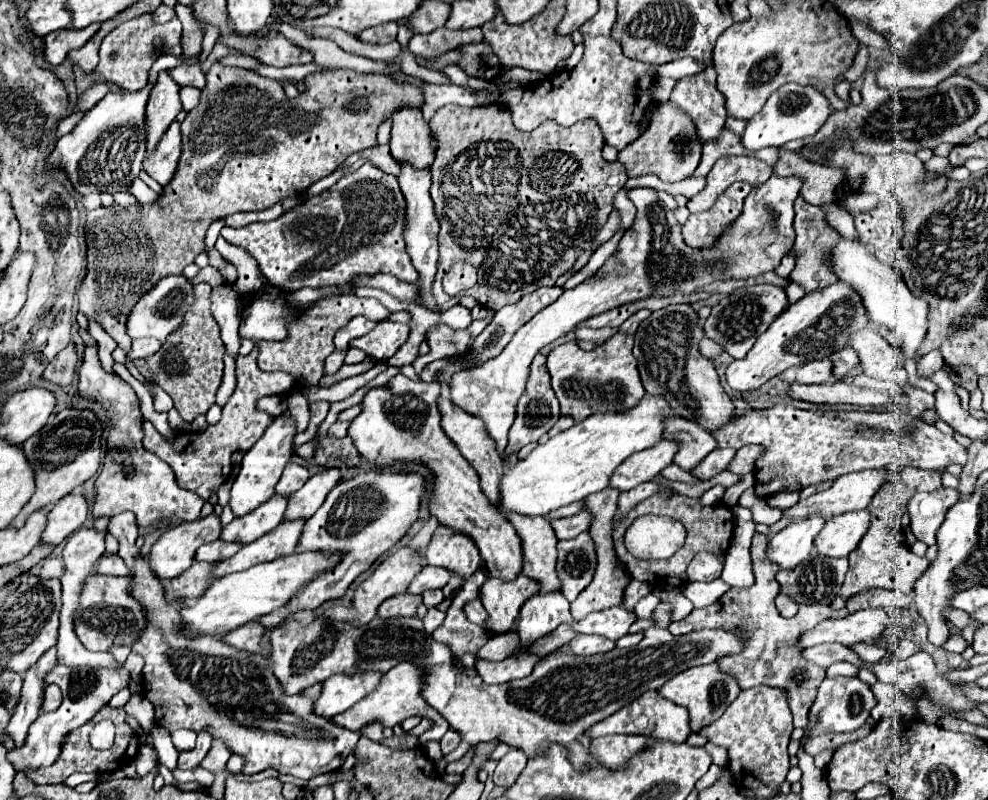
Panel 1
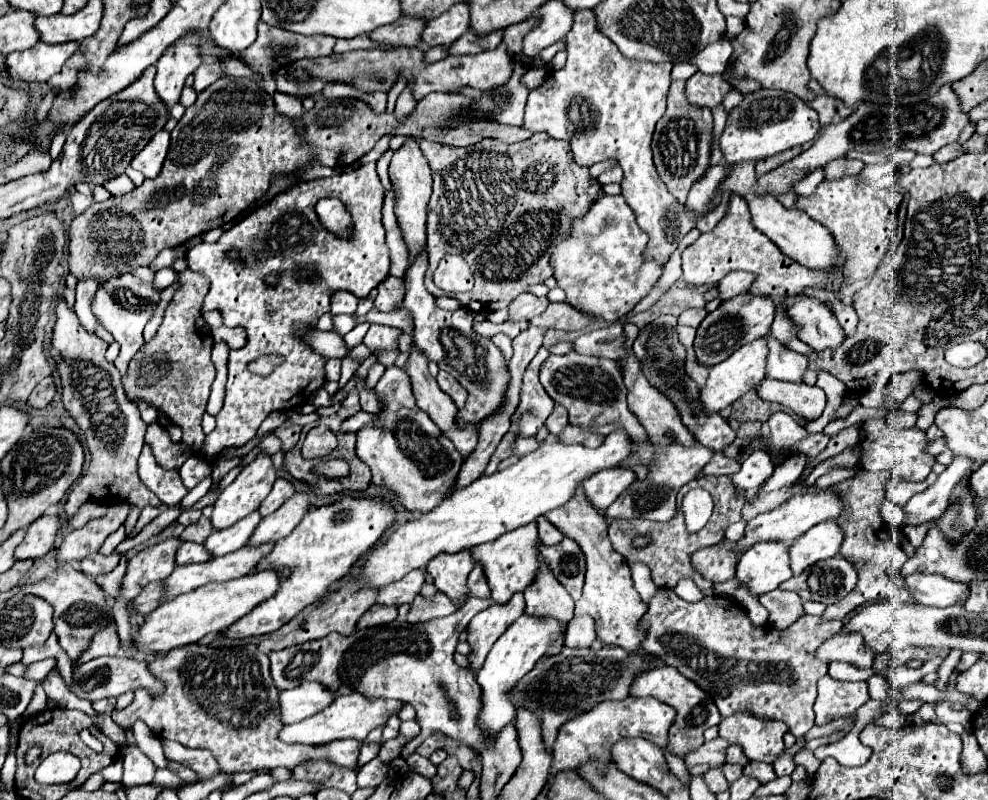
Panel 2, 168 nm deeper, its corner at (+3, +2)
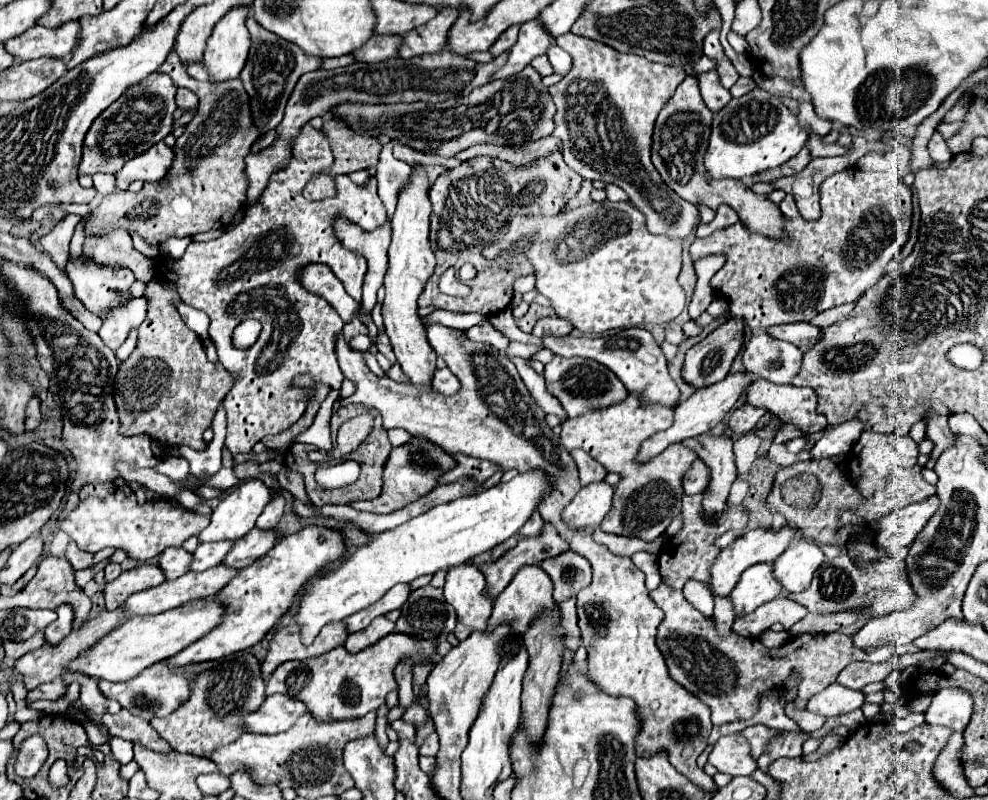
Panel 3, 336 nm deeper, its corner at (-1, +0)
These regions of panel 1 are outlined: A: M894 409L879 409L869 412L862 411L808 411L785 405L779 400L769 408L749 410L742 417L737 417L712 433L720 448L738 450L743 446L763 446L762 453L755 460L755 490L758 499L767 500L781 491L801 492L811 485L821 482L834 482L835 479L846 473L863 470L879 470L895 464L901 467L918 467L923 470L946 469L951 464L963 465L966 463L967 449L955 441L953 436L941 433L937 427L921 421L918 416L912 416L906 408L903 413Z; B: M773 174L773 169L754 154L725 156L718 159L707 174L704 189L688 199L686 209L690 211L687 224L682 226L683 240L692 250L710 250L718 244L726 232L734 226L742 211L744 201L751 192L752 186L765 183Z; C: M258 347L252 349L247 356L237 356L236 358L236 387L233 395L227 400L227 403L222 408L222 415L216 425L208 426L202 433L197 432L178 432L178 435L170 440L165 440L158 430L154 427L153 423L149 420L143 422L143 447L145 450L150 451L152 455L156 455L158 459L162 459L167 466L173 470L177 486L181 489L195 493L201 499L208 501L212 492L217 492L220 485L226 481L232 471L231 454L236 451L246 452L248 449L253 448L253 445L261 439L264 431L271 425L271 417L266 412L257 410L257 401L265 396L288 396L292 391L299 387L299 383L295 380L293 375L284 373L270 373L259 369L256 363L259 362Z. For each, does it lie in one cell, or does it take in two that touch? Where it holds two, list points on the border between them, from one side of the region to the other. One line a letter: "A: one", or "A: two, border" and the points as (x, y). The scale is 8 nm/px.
A: one
B: two, border (752, 185), (743, 181), (733, 182), (708, 208), (690, 214)
C: one

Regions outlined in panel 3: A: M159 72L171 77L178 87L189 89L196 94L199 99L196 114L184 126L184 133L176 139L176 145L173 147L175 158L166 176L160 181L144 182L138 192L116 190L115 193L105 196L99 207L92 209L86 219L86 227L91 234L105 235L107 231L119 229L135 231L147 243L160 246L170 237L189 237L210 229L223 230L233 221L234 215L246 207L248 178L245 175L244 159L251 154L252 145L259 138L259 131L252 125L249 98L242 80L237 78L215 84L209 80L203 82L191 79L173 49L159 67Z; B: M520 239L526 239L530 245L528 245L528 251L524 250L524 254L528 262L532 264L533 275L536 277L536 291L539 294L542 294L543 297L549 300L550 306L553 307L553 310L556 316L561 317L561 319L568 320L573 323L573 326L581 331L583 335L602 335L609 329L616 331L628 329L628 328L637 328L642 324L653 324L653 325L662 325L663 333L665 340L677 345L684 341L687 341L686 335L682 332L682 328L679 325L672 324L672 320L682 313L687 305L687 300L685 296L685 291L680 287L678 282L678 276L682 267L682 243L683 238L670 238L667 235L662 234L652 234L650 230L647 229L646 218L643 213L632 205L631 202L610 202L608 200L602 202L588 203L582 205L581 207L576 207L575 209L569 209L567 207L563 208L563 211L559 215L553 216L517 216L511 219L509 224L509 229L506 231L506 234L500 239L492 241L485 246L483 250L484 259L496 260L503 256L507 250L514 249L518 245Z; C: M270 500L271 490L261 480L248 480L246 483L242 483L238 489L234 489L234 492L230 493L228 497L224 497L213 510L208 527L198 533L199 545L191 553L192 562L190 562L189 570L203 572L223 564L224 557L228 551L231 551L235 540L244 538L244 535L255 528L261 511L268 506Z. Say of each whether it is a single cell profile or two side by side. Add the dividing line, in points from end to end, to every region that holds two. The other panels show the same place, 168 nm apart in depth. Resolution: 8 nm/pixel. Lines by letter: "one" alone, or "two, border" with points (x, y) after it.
A: one
B: one
C: two, border (234, 541), (224, 539), (199, 543)

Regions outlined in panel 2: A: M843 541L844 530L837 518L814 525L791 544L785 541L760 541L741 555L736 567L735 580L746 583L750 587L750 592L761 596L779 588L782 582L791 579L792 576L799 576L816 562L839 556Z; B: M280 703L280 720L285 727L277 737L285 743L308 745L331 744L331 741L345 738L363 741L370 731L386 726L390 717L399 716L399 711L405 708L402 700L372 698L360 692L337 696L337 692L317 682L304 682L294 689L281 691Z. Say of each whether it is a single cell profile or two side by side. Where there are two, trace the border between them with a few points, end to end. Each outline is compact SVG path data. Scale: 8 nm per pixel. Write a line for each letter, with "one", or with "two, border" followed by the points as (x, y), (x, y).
A: two, border (791, 544), (788, 550), (788, 564), (793, 575)
B: two, border (337, 696), (325, 708), (302, 720), (285, 726)

